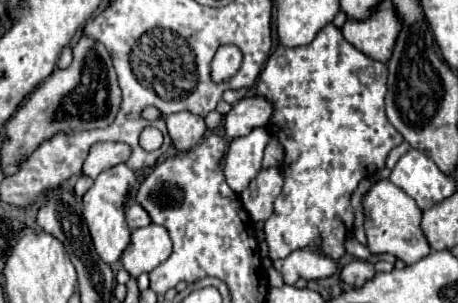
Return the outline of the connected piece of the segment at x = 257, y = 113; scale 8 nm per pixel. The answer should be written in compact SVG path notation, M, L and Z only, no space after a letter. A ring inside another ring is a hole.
M250 95L238 101L228 115L224 115L224 129L230 139L248 135L256 127L266 127L270 123L270 115L274 107L270 99L262 99L260 95Z

